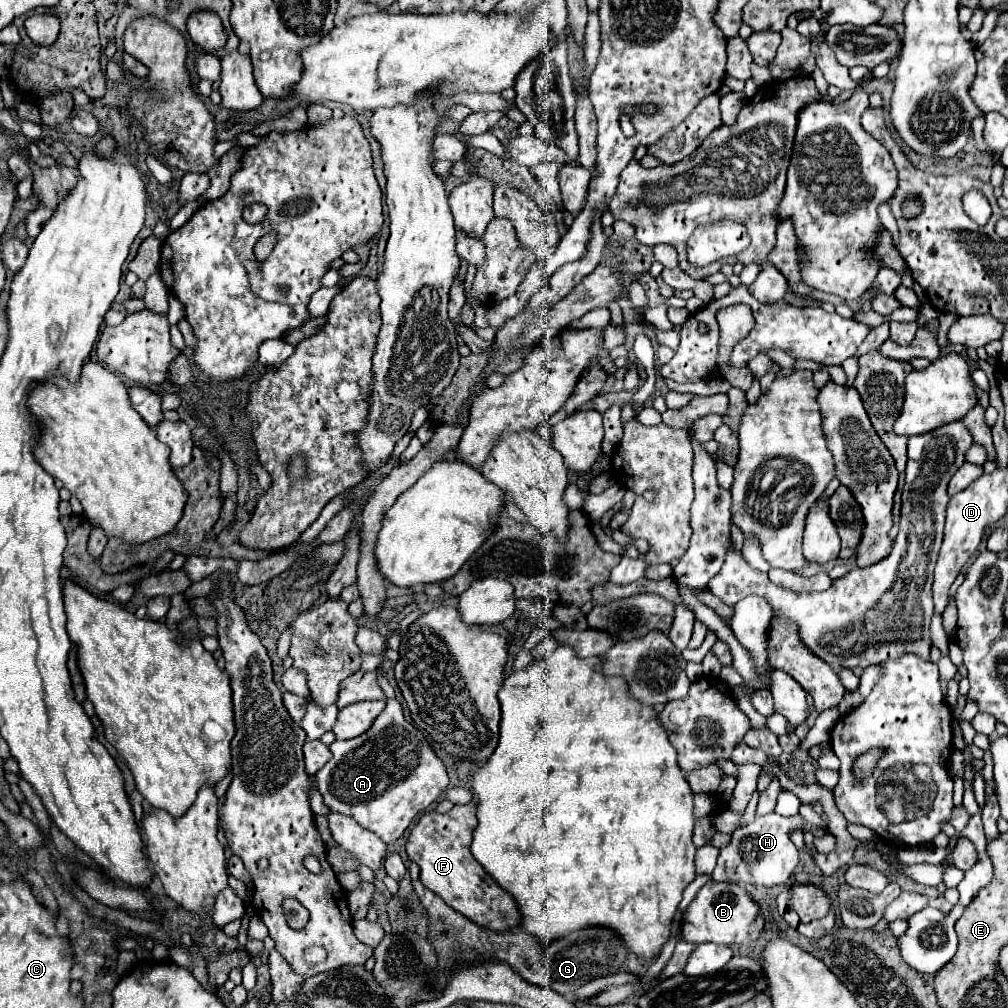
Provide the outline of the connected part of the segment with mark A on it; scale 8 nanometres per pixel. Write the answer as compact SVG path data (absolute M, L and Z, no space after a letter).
M395 698L387 700L385 710L367 734L353 740L335 740L329 748L333 758L315 776L325 804L331 812L353 816L387 844L401 838L413 818L427 810L449 782L445 764L435 756L423 732L405 720L401 704Z

